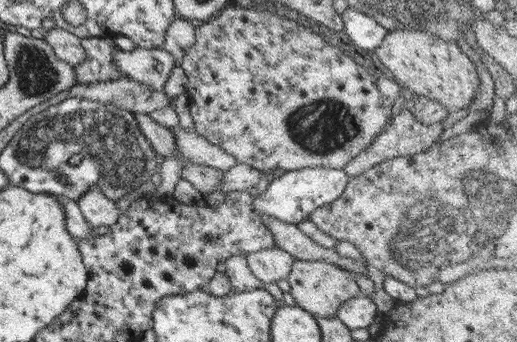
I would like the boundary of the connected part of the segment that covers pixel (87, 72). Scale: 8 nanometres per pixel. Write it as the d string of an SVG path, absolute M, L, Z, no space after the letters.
M111 38L80 39L85 59L74 65L76 83L79 85L113 81L120 78L120 69L114 62L114 49Z

